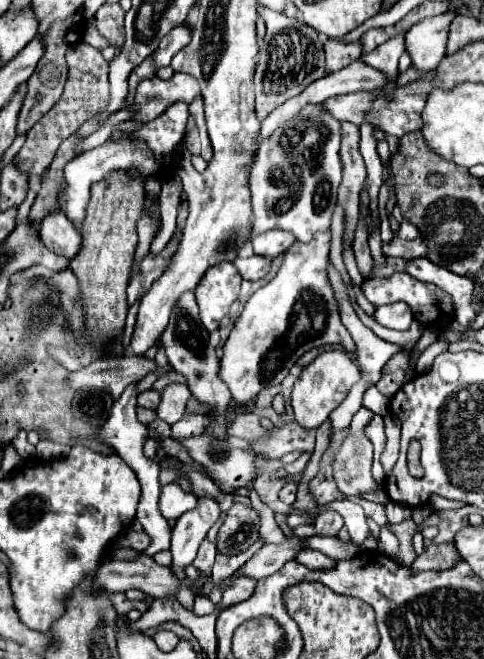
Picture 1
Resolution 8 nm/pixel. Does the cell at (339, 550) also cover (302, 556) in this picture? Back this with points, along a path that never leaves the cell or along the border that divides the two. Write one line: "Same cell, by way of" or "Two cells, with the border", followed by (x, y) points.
Two cells, with the border (305, 547), (311, 550), (317, 550), (318, 552), (322, 552), (326, 556), (329, 556), (329, 558), (331, 558), (333, 562)

